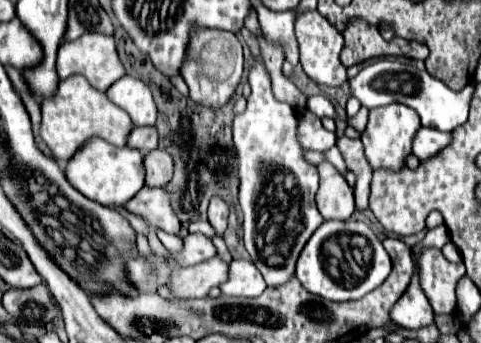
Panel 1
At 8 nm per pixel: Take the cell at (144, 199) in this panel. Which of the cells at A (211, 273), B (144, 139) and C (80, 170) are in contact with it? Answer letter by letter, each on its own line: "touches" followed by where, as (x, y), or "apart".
A: apart
B: apart
C: touches (133, 196)

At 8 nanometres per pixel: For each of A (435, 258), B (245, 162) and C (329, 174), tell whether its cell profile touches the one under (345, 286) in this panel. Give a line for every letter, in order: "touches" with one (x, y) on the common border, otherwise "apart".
A: apart
B: touches (304, 247)
C: touches (337, 219)

